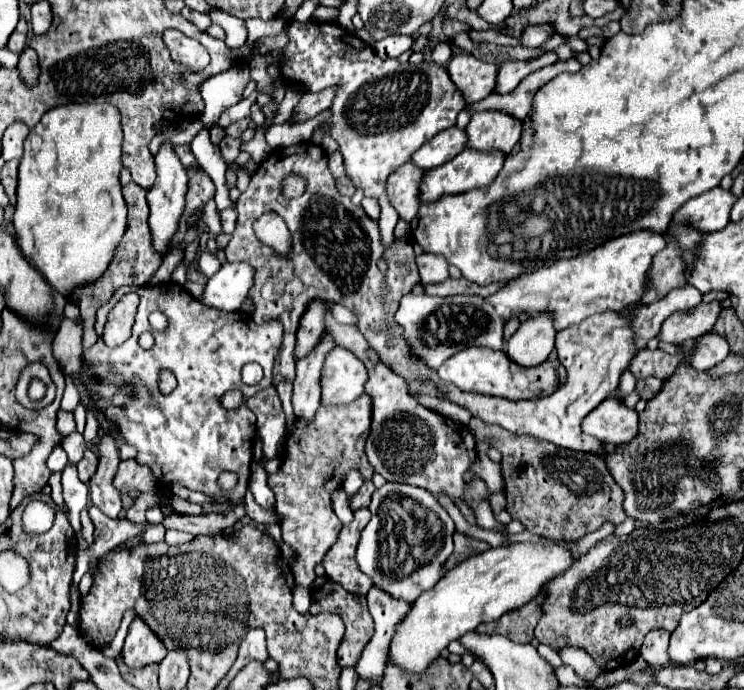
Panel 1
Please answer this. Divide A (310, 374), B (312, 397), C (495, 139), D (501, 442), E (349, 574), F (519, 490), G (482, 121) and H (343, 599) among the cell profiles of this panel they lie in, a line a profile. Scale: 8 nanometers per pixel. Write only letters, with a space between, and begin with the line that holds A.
A B
C G
D F
E
H

